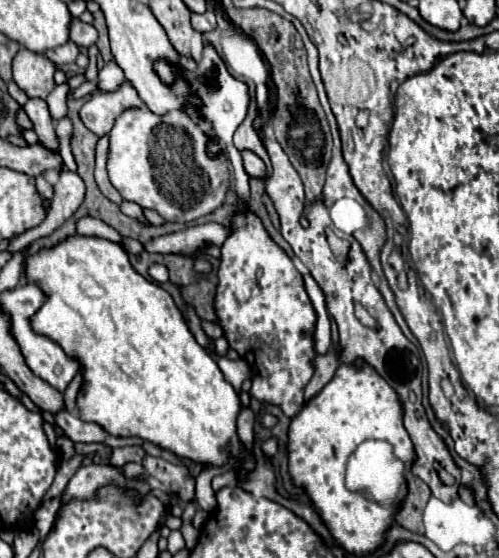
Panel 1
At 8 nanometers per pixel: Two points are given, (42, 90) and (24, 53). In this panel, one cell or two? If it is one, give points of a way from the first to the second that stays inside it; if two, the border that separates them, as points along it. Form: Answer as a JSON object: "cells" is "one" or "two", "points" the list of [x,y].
{"cells":"one","points":[[38,82]]}

